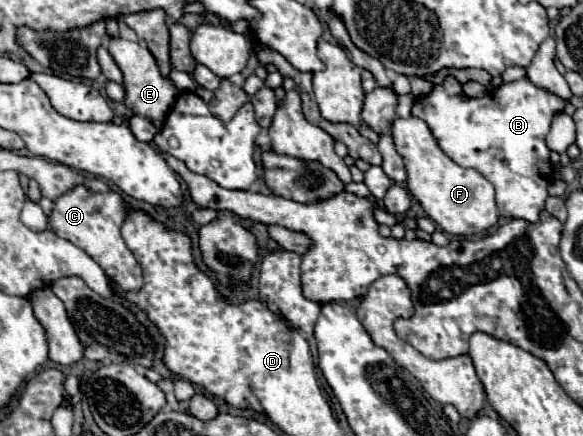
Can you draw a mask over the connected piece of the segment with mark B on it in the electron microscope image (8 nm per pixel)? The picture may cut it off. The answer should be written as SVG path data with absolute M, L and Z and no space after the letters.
M448 76L444 84L434 86L434 90L426 96L416 98L412 106L412 116L422 118L432 130L442 152L454 160L462 168L474 168L480 172L494 188L496 188L496 208L504 218L522 218L528 222L538 222L540 212L544 210L544 202L548 198L548 184L552 178L550 150L544 142L552 118L564 110L564 100L552 92L536 88L528 78L518 82L502 84L500 88L488 92L484 98L468 98L462 100L462 86L454 76Z

